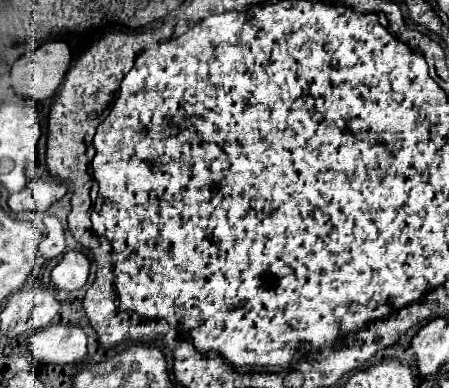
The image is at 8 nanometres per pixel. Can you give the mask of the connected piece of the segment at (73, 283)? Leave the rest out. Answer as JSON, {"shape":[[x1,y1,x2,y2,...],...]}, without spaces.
{"shape":[[68,250,52,270,52,284,66,292,78,290,86,284,88,270,90,270,88,256,80,250]]}

